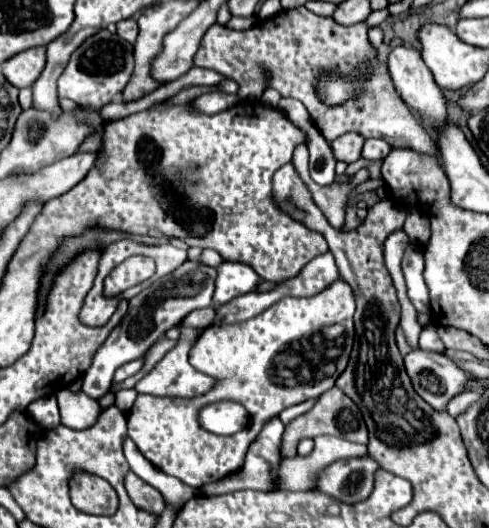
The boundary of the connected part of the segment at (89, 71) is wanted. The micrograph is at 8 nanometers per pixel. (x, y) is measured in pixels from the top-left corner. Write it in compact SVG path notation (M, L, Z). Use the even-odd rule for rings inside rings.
M107 29L87 37L79 49L73 51L65 71L57 81L59 97L67 97L83 107L101 107L113 101L117 93L121 93L131 79L133 73L133 45L119 35L109 33Z

